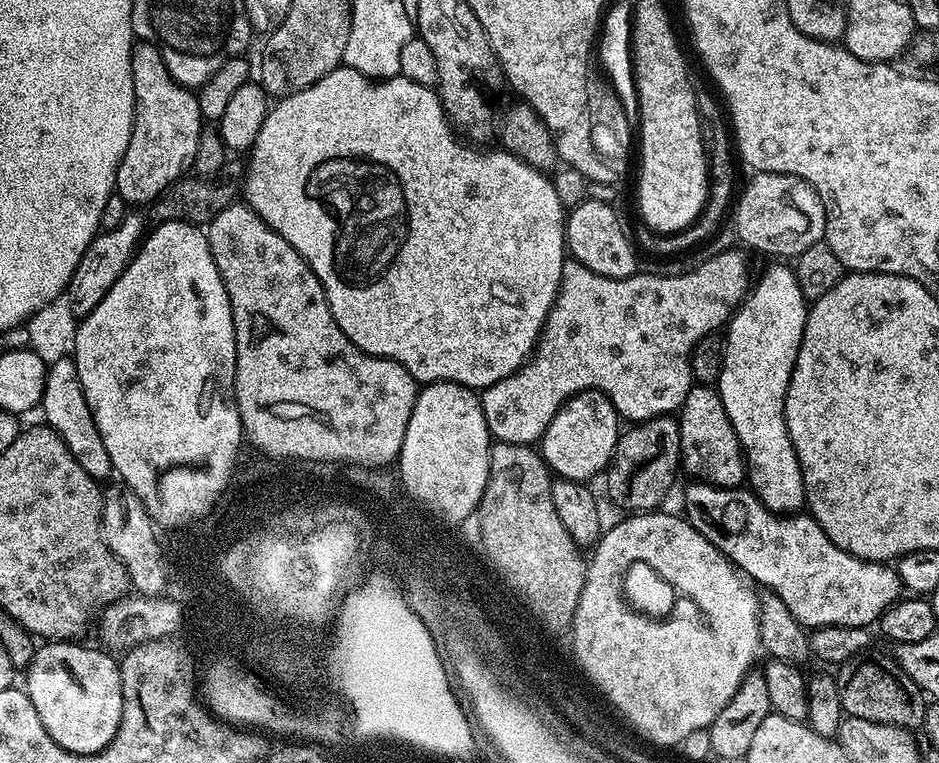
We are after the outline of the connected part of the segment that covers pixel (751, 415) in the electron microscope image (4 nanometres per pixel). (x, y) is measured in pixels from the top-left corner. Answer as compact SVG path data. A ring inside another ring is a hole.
M776 262L760 276L760 281L751 285L750 291L740 301L739 308L732 313L731 320L723 333L724 361L722 374L718 381L718 391L722 398L722 406L726 406L726 414L738 434L748 466L747 483L756 497L771 512L792 514L805 507L804 483L802 470L796 457L794 446L790 442L790 434L786 430L784 403L786 390L790 386L790 378L794 370L794 362L798 358L798 350L802 346L802 334L806 330L809 301L805 300L798 286L798 278L791 267L783 268L783 263Z

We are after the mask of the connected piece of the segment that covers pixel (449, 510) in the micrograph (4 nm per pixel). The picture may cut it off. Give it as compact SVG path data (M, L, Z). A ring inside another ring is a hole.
M449 380L428 382L416 393L414 410L398 457L398 477L414 500L420 500L439 514L450 514L453 521L458 521L474 511L486 490L489 451L490 437L479 395L473 389Z

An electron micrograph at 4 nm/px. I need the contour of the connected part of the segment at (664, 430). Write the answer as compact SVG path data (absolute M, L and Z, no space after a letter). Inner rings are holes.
M656 416L652 420L642 420L625 427L616 439L616 449L606 469L608 476L608 496L628 514L650 512L661 507L668 491L676 484L676 471L682 468L680 455L680 425L672 416Z

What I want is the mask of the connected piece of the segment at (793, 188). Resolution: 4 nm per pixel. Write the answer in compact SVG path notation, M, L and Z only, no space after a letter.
M756 172L753 177L734 204L736 236L745 244L745 249L776 256L772 258L795 258L802 250L810 250L810 246L824 240L826 214L815 188L802 178L781 172Z

